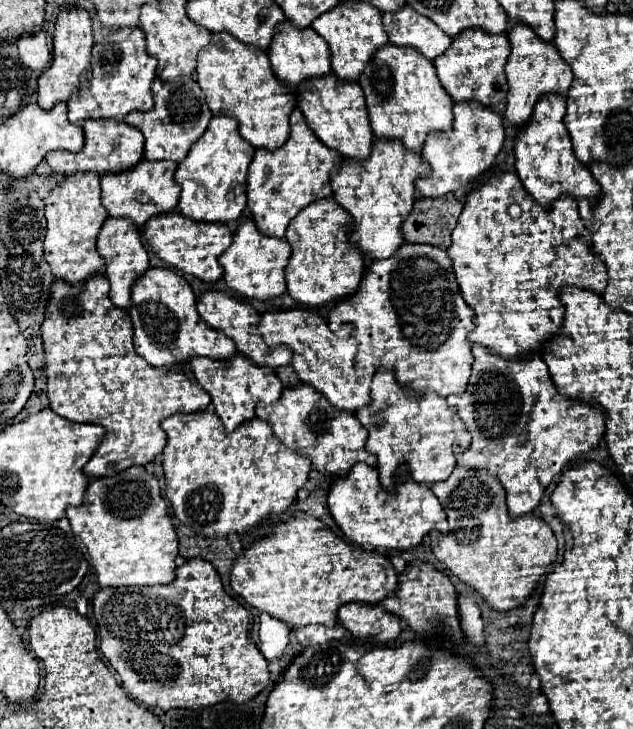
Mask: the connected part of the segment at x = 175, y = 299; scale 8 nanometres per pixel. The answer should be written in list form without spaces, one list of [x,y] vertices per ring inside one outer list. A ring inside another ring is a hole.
[[[149,267],[135,283],[133,283],[133,303],[129,307],[129,315],[133,321],[133,343],[135,351],[153,367],[167,369],[175,363],[185,363],[193,355],[203,355],[211,359],[231,359],[235,355],[235,345],[209,327],[197,313],[195,293],[183,275],[165,267]]]

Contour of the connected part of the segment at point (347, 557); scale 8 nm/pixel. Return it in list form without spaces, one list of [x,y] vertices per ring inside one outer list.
[[[297,515],[277,523],[273,531],[251,543],[231,569],[231,587],[249,605],[293,627],[307,623],[335,625],[337,611],[349,601],[379,603],[397,589],[397,571],[379,551],[345,543],[313,515]]]

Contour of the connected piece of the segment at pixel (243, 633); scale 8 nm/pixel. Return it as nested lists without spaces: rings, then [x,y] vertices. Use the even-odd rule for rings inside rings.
[[[205,559],[185,561],[175,575],[169,585],[107,587],[95,593],[93,613],[99,625],[101,653],[119,673],[123,687],[145,707],[199,709],[223,701],[251,701],[269,685],[269,669],[267,659],[249,637],[249,611],[223,591],[217,571]],[[111,633],[127,633],[127,637]]]

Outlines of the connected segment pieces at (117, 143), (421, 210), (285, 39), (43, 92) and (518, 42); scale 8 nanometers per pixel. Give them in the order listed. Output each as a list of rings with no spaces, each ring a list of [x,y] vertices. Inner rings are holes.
[[[87,121],[83,125],[85,129],[85,145],[79,153],[69,151],[49,151],[47,153],[47,165],[53,169],[53,173],[77,173],[77,171],[97,171],[103,173],[117,173],[123,169],[133,167],[143,159],[143,137],[141,131],[137,131],[133,125],[127,125],[125,121]]]
[[[449,193],[435,199],[417,197],[413,205],[409,217],[401,225],[403,239],[407,243],[429,243],[447,249],[463,203]]]
[[[289,19],[281,21],[281,25],[277,25],[277,29],[275,29],[273,41],[269,45],[269,61],[271,61],[271,67],[277,75],[277,79],[291,89],[297,89],[297,85],[305,79],[323,77],[323,75],[331,73],[327,41],[311,27],[295,27],[293,23],[289,23]]]
[[[65,7],[55,23],[53,63],[39,77],[39,105],[43,109],[51,109],[57,101],[67,101],[79,89],[79,79],[89,77],[91,47],[93,47],[93,29],[89,11],[83,7]]]
[[[511,25],[509,31],[509,41],[511,41],[511,55],[507,59],[507,81],[509,81],[509,93],[507,93],[507,119],[515,125],[521,127],[533,113],[535,103],[539,101],[541,95],[547,93],[561,93],[565,95],[571,85],[571,67],[561,59],[557,47],[553,43],[541,41],[529,25]]]

